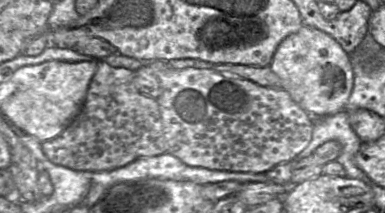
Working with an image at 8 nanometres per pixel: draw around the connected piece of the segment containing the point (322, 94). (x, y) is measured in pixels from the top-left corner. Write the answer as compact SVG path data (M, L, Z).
M303 24L297 32L282 40L274 53L269 67L279 77L282 88L313 118L335 115L345 110L354 86L352 59L329 34Z

